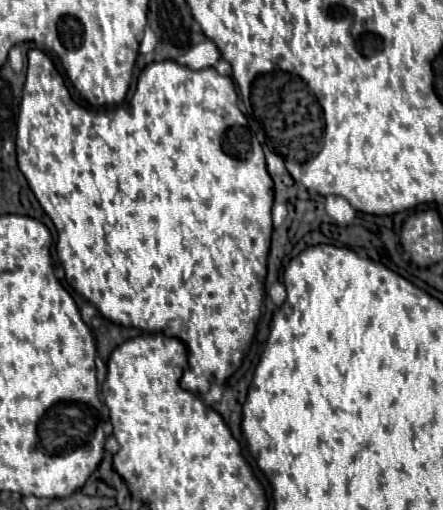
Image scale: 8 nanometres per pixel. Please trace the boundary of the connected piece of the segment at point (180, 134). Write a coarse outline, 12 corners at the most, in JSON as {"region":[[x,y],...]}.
{"region":[[31,49],[17,161],[67,283],[241,367],[273,179],[233,79],[87,111]]}

